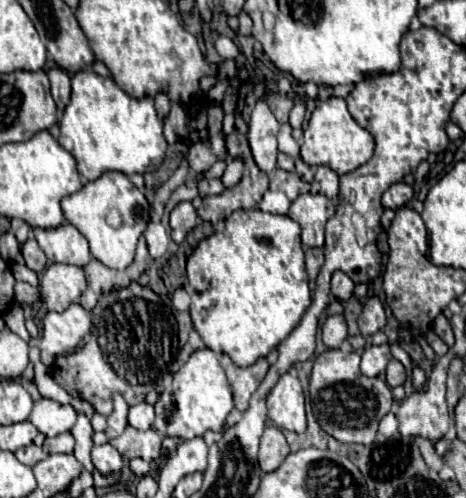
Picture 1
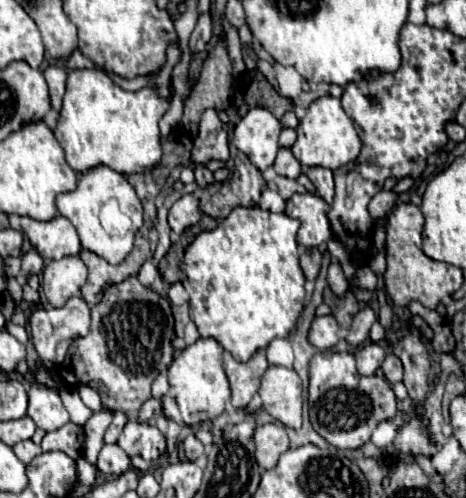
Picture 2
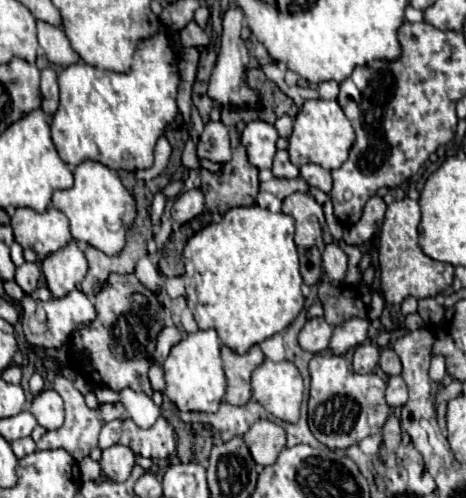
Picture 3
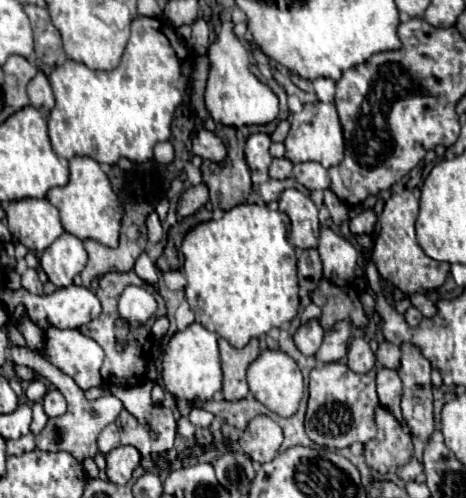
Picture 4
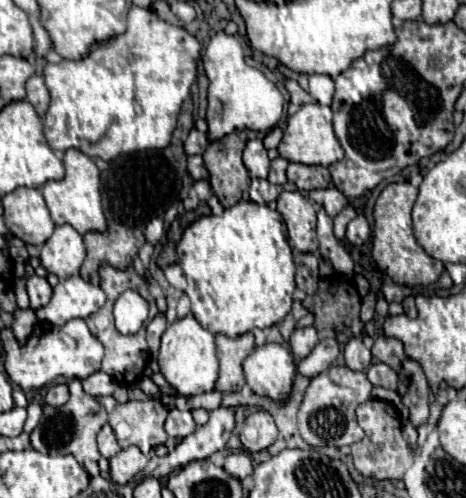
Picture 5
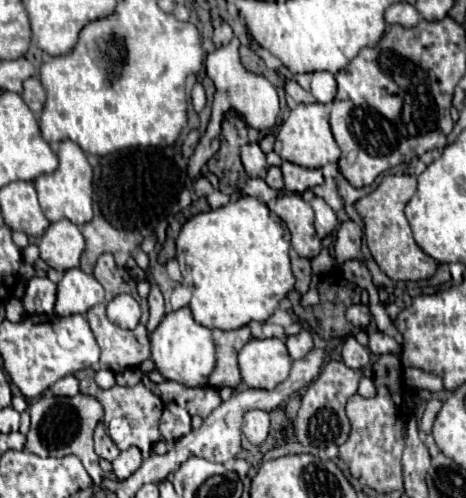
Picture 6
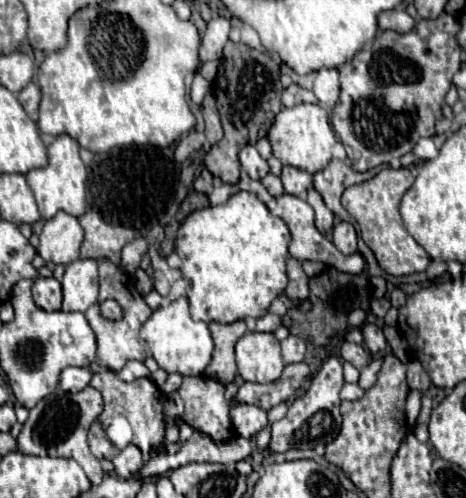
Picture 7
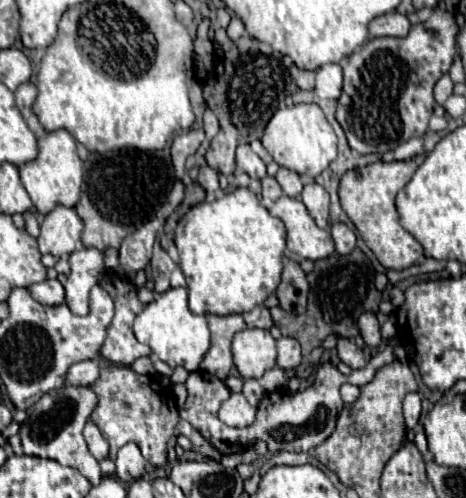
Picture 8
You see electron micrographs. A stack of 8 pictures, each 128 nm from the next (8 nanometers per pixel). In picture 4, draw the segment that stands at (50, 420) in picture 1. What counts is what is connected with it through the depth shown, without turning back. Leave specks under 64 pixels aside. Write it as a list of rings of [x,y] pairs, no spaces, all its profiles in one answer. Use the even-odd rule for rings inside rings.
[[[56,388],[46,392],[42,404],[44,404],[44,410],[48,416],[62,416],[66,412],[66,400],[64,400],[62,392]]]

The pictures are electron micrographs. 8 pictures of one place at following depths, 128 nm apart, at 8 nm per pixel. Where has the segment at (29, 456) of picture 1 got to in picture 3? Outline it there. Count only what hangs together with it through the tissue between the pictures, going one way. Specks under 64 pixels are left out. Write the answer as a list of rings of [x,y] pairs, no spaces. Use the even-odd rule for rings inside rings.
[[[30,436],[28,438],[20,438],[20,440],[14,440],[10,446],[12,446],[12,450],[14,450],[14,454],[18,458],[22,458],[26,454],[32,454],[36,450],[36,444],[34,444],[34,440]]]

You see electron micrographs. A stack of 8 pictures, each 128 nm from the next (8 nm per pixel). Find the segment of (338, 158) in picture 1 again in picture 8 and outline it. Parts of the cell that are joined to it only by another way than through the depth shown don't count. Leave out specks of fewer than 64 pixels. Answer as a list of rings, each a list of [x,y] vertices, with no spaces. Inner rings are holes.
[[[294,104],[280,108],[266,124],[262,136],[262,146],[270,152],[274,162],[308,178],[316,178],[328,168],[328,164],[336,158],[336,144],[338,138],[318,104]]]

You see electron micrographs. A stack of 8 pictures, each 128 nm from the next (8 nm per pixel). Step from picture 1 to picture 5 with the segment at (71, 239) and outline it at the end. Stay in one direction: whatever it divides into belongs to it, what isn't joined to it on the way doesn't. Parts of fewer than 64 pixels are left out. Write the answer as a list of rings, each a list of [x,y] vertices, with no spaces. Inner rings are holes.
[[[16,188],[2,198],[2,206],[8,230],[26,244],[40,246],[52,236],[56,224],[38,188]]]

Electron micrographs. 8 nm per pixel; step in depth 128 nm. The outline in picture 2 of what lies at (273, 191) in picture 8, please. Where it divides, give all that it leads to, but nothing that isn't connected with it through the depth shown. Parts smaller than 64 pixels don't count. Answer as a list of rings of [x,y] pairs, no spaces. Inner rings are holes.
[[[288,148],[278,150],[274,170],[276,170],[276,174],[286,176],[286,178],[298,178],[300,176],[300,164],[298,164],[298,160],[292,156],[292,152]]]

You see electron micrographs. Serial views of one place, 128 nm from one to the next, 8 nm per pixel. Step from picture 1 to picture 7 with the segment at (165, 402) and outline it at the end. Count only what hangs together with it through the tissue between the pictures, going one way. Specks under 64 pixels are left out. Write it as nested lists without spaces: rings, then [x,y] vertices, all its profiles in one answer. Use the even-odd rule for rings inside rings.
[[[186,296],[170,302],[168,306],[160,306],[152,312],[152,316],[142,324],[140,330],[142,340],[146,342],[150,354],[168,374],[178,372],[182,376],[200,376],[212,358],[212,336],[206,322],[194,322],[188,312]]]

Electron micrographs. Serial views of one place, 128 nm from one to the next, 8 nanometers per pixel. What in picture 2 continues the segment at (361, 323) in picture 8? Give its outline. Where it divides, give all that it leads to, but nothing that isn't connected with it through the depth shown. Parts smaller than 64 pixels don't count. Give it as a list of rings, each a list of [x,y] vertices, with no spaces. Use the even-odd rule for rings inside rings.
[[[388,354],[384,358],[384,362],[382,362],[382,372],[384,372],[384,376],[386,376],[386,380],[390,384],[400,382],[402,380],[402,364],[400,364],[400,360],[394,354]]]

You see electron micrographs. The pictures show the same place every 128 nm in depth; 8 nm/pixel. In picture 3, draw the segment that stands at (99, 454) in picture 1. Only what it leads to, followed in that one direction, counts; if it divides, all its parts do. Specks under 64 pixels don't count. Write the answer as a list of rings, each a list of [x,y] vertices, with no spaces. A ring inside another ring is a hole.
[[[114,444],[112,448],[102,450],[102,472],[114,482],[124,482],[130,476],[134,464],[134,452],[128,446]]]

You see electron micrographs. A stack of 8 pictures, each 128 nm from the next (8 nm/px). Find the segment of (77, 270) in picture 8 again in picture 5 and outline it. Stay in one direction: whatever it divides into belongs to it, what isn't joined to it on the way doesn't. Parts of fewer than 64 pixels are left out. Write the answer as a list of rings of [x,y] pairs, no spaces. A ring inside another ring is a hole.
[[[78,274],[58,282],[48,306],[38,308],[38,320],[48,320],[50,324],[62,326],[72,318],[88,318],[92,312],[100,310],[106,302],[106,294],[100,286],[92,286]]]

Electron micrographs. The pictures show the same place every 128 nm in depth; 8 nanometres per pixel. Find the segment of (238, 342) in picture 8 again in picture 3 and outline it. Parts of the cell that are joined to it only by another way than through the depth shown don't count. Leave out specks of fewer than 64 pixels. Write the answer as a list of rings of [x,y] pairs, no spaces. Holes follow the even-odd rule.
[[[266,358],[252,372],[250,386],[256,402],[260,402],[270,414],[284,422],[298,422],[304,384],[292,362],[272,362]]]

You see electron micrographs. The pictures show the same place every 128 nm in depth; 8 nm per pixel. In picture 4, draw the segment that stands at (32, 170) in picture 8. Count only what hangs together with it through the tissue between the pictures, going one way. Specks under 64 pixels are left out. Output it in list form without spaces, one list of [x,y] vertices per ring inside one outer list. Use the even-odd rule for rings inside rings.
[[[74,156],[70,160],[70,182],[66,186],[58,186],[48,190],[46,198],[58,208],[60,220],[66,232],[72,232],[80,240],[92,238],[100,244],[116,248],[118,232],[120,232],[120,202],[110,186],[108,176],[102,172],[100,164],[88,156]]]

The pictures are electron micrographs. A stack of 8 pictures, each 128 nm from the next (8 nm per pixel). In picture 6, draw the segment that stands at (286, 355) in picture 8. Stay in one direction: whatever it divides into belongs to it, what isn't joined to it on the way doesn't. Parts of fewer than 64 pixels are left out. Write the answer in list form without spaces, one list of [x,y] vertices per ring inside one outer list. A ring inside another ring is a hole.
[[[302,330],[302,332],[298,332],[296,336],[288,336],[288,338],[286,338],[286,348],[288,348],[288,354],[290,354],[292,360],[304,358],[304,356],[314,348],[312,334],[310,334],[308,330]]]

